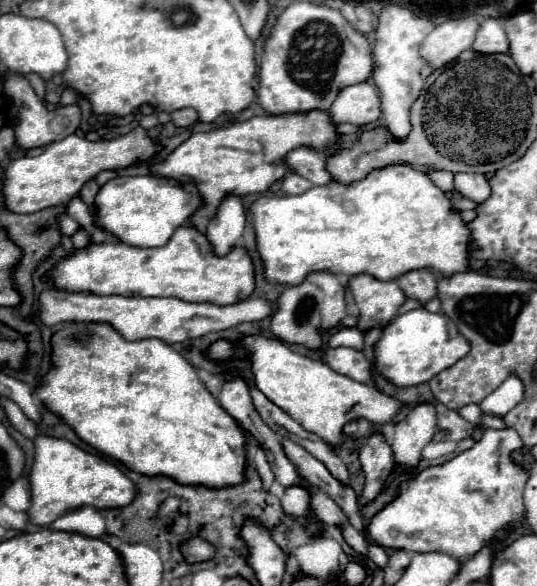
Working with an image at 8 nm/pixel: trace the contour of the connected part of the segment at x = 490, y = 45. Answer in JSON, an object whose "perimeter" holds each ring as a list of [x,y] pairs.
{"perimeter":[[[484,18],[476,32],[476,40],[472,44],[474,52],[480,54],[498,54],[508,52],[508,38],[504,26],[498,18]]]}

